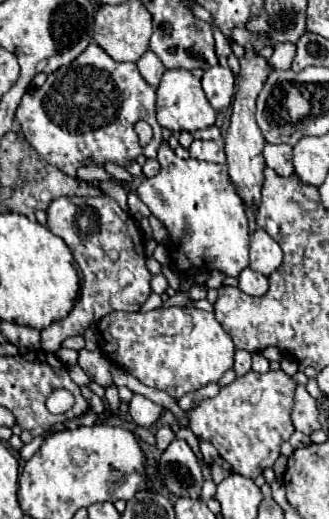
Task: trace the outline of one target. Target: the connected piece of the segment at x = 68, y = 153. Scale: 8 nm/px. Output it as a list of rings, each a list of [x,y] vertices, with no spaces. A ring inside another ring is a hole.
[[[89,43],[89,47],[73,63],[51,73],[43,87],[35,89],[33,93],[25,93],[17,107],[17,121],[21,123],[21,133],[25,135],[27,143],[43,159],[71,177],[75,177],[75,171],[87,157],[95,159],[99,165],[113,161],[123,167],[135,161],[137,155],[155,159],[161,145],[161,125],[155,119],[155,89],[143,81],[135,63],[113,61],[97,43]],[[139,121],[147,121],[153,127],[153,139],[145,147],[139,147],[139,137],[135,133],[135,125]]]

